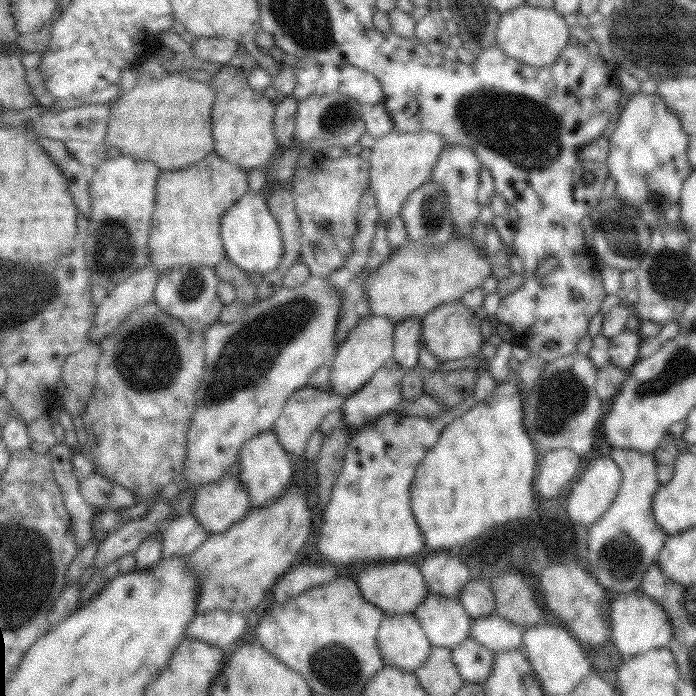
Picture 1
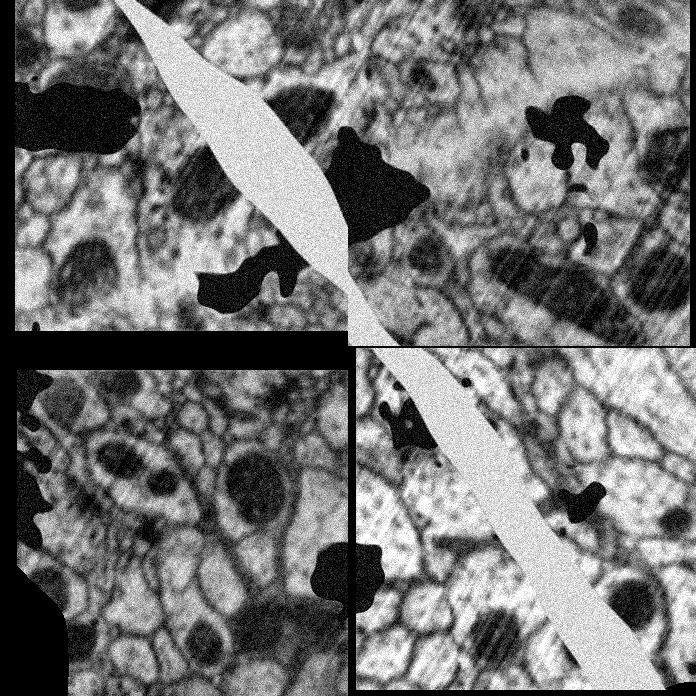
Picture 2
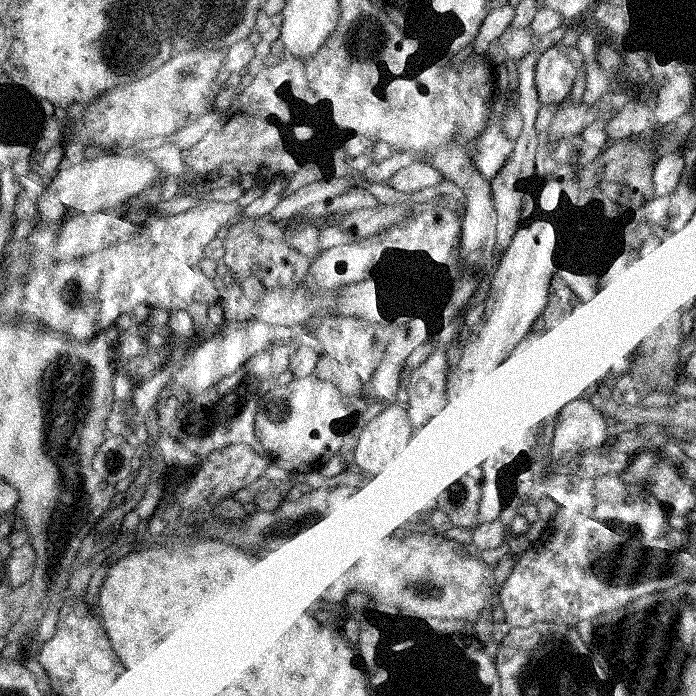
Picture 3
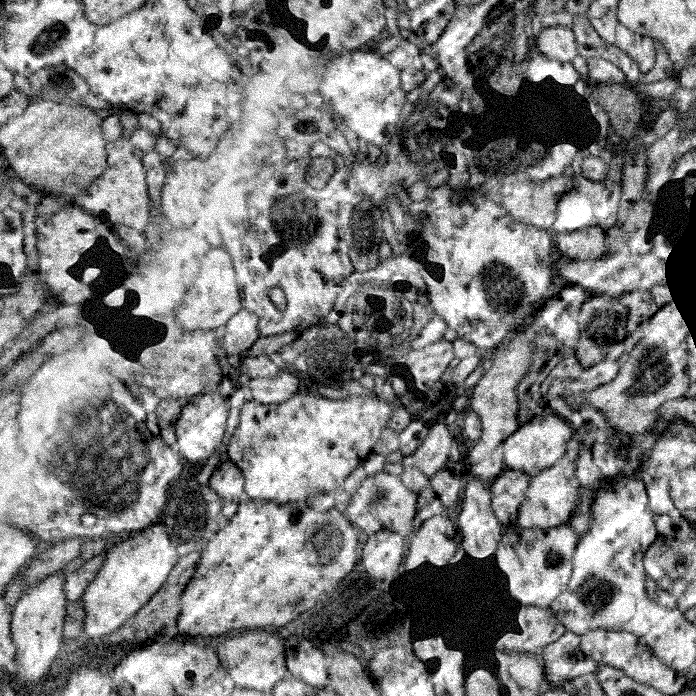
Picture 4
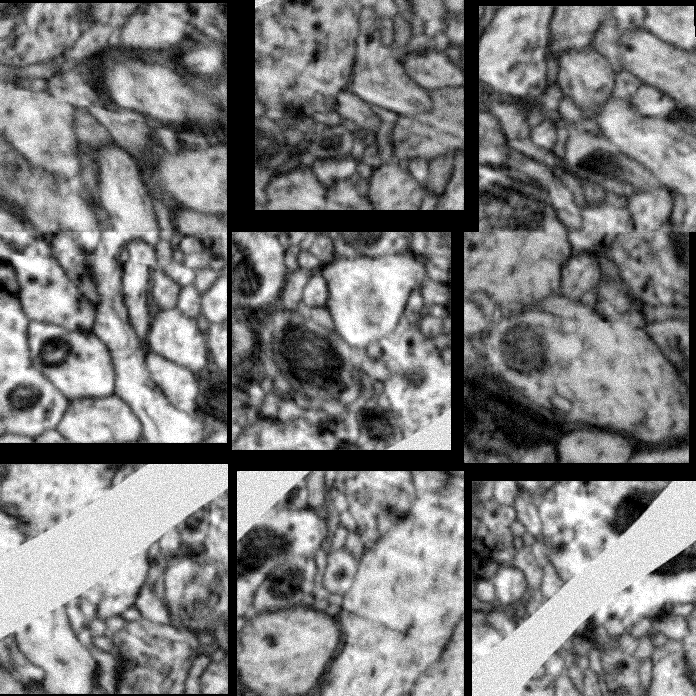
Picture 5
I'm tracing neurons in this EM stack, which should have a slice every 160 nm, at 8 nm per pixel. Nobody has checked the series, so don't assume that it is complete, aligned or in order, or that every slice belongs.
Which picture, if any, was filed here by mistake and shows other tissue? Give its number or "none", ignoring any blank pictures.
3

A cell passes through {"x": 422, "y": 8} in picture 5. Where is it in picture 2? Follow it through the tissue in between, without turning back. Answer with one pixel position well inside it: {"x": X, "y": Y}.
{"x": 440, "y": 83}

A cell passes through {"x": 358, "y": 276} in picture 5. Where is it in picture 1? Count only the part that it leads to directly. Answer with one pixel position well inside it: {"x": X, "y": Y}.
{"x": 535, "y": 36}

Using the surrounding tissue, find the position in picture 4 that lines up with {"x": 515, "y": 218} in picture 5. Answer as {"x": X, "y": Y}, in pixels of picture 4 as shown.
{"x": 66, "y": 440}

